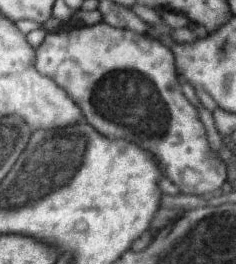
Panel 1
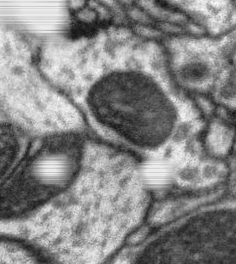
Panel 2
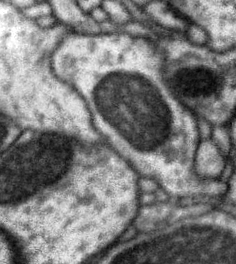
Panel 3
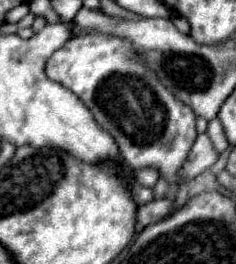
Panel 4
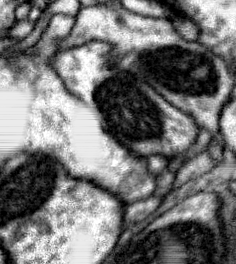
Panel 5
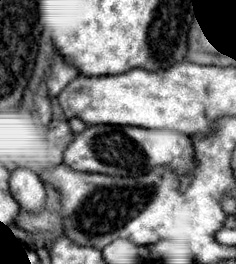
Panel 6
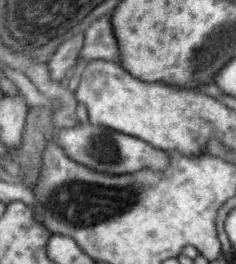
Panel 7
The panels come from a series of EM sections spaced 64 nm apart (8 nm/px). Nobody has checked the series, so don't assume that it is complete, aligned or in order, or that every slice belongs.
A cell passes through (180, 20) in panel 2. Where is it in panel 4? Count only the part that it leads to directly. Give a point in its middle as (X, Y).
(146, 4)

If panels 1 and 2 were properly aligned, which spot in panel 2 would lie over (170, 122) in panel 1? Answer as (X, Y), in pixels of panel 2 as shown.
(173, 124)

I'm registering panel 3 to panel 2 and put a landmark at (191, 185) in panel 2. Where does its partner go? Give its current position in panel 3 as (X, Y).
(185, 196)

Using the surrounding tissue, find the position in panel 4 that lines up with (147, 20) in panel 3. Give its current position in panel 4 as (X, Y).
(133, 13)

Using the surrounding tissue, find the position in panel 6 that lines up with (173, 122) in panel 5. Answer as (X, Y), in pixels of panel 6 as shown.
(80, 160)

